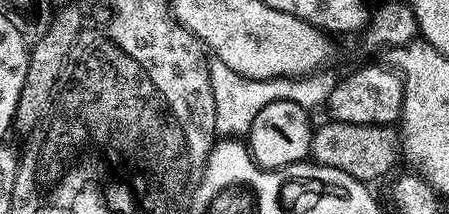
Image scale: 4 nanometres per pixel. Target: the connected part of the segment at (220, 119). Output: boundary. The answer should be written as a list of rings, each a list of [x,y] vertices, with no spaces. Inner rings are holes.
[[[217,60],[208,64],[210,71],[210,91],[213,93],[215,130],[223,137],[244,136],[253,119],[269,103],[275,101],[287,101],[297,103],[302,109],[314,111],[315,108],[322,108],[339,82],[338,75],[328,67],[315,70],[303,78],[269,78],[267,80],[253,80],[251,77],[241,76],[232,68],[225,66]]]

